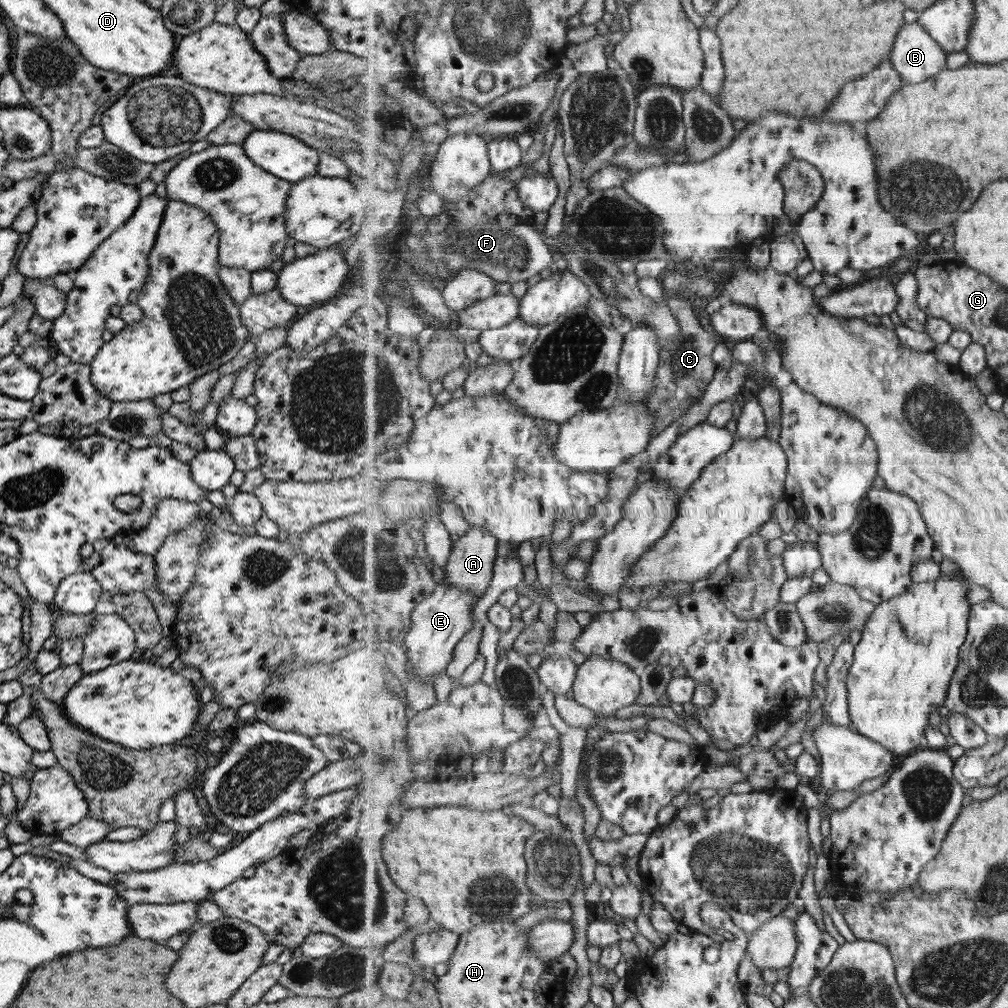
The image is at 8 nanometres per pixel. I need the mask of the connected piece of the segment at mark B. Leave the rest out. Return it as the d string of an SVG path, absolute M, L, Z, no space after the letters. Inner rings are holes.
M917 21L905 24L898 34L890 58L909 84L925 82L948 66L948 53Z

